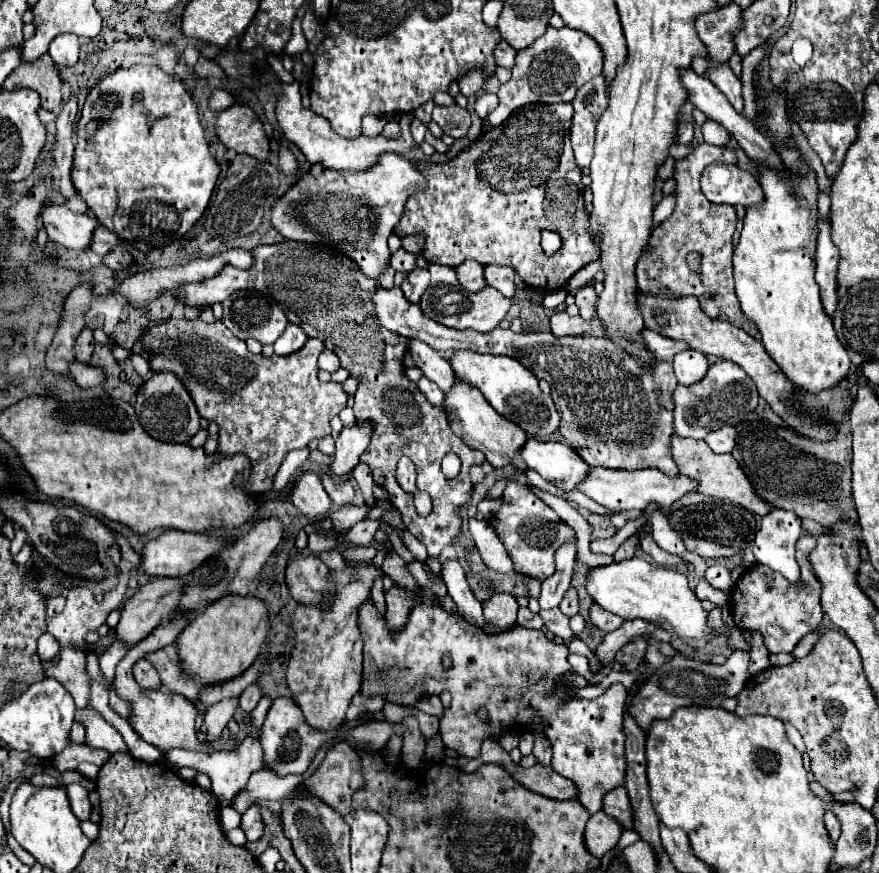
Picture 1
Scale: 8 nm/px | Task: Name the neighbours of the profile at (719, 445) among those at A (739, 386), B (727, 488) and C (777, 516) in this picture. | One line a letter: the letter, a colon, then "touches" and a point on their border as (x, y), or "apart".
A: touches (720, 427)
B: touches (713, 449)
C: apart

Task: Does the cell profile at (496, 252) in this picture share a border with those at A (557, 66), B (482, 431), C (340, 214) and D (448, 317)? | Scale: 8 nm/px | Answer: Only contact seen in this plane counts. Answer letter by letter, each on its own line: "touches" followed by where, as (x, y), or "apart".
A: touches (521, 107)
B: apart
C: touches (413, 193)
D: touches (443, 265)

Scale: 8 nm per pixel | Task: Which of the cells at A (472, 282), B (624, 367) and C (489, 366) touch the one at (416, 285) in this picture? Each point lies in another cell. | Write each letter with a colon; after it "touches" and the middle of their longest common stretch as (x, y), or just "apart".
A: apart
B: touches (406, 298)
C: apart

